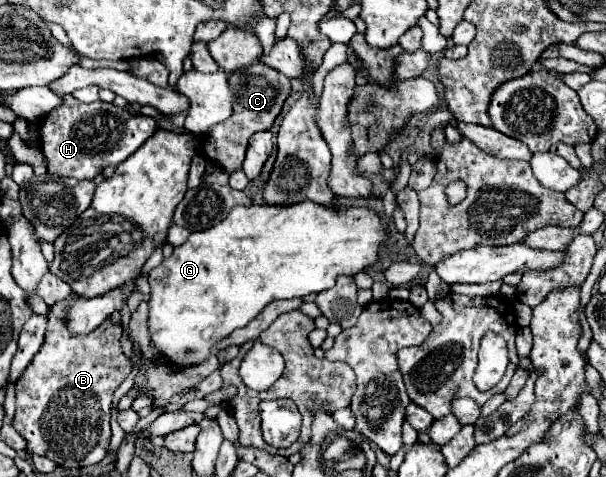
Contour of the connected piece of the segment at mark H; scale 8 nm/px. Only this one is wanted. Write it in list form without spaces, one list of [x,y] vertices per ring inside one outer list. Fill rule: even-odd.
[[[72,95],[64,99],[66,103],[48,113],[40,125],[40,149],[48,161],[50,175],[94,179],[104,167],[128,159],[156,131],[156,121],[152,117],[134,117],[112,103],[82,103]]]

